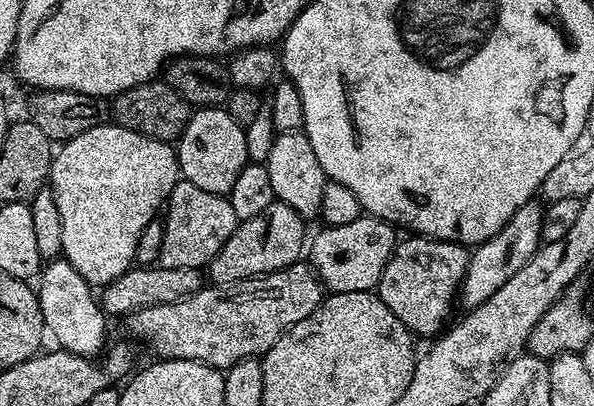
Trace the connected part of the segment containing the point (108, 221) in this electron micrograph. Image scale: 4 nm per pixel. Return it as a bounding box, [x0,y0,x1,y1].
[48,121,179,285]

